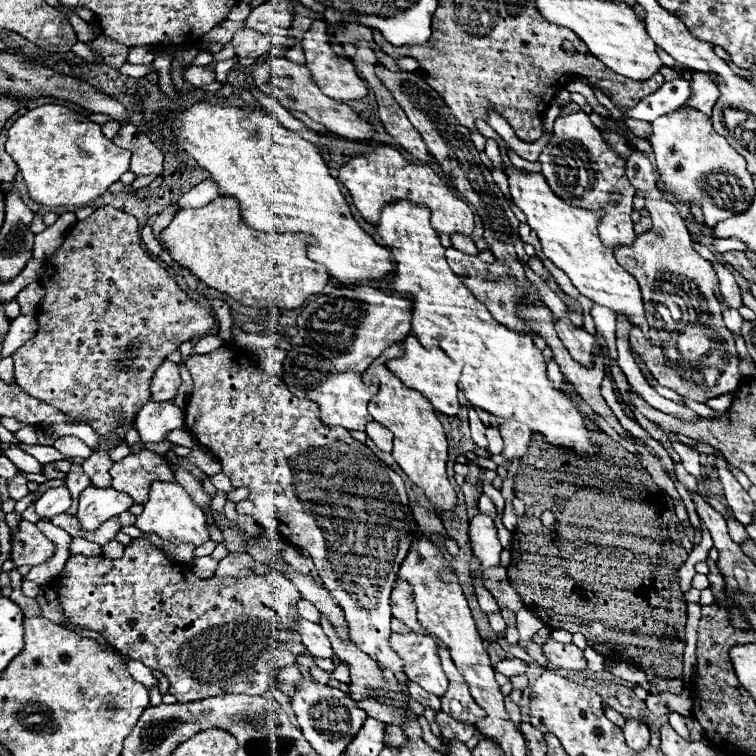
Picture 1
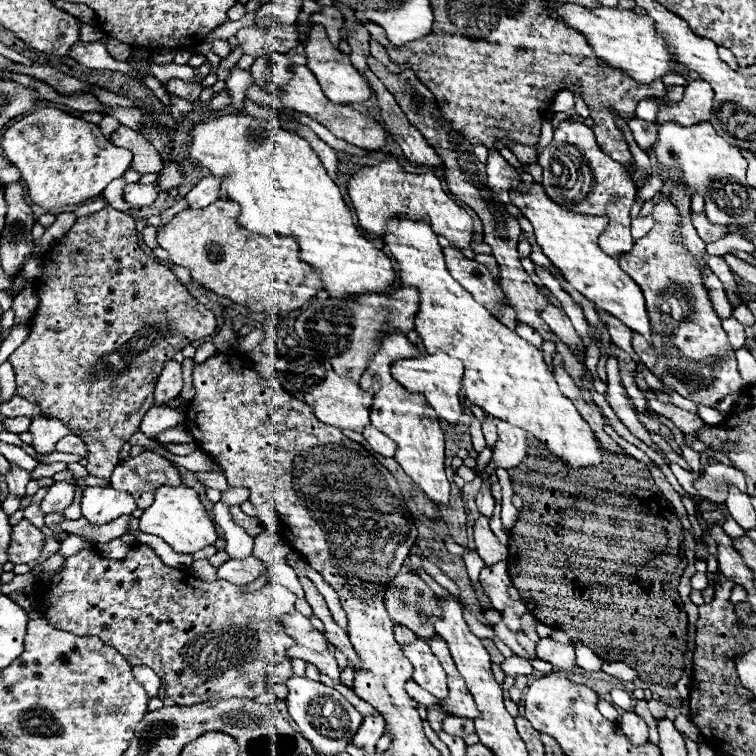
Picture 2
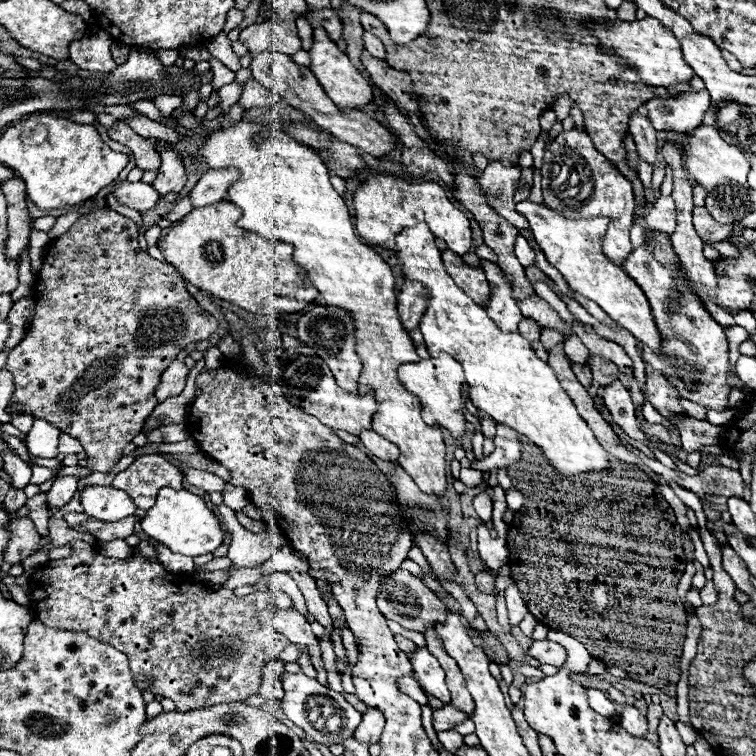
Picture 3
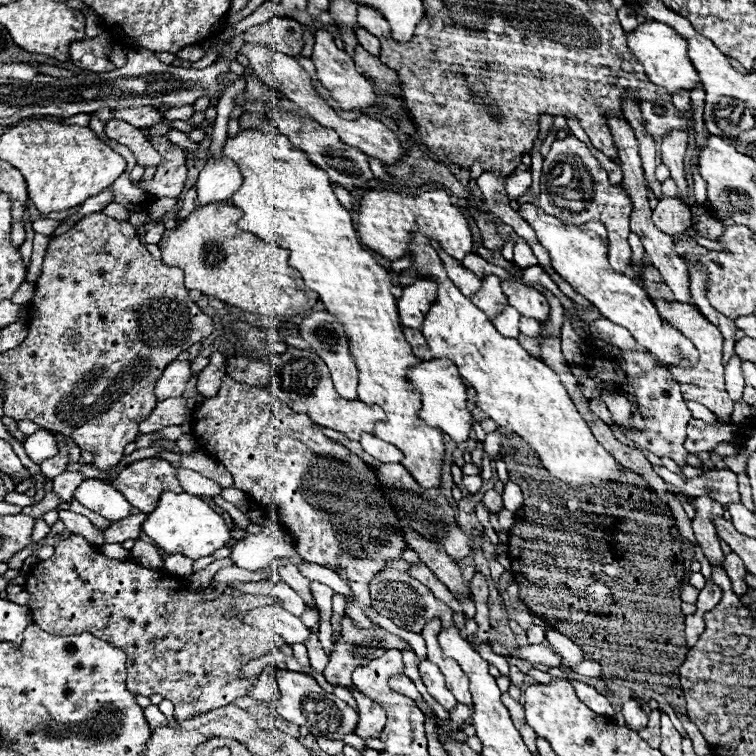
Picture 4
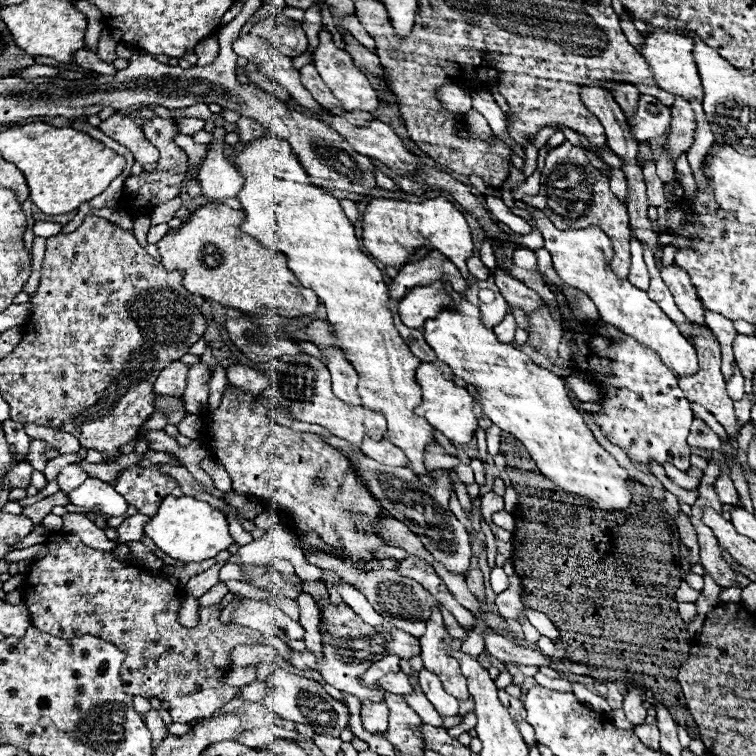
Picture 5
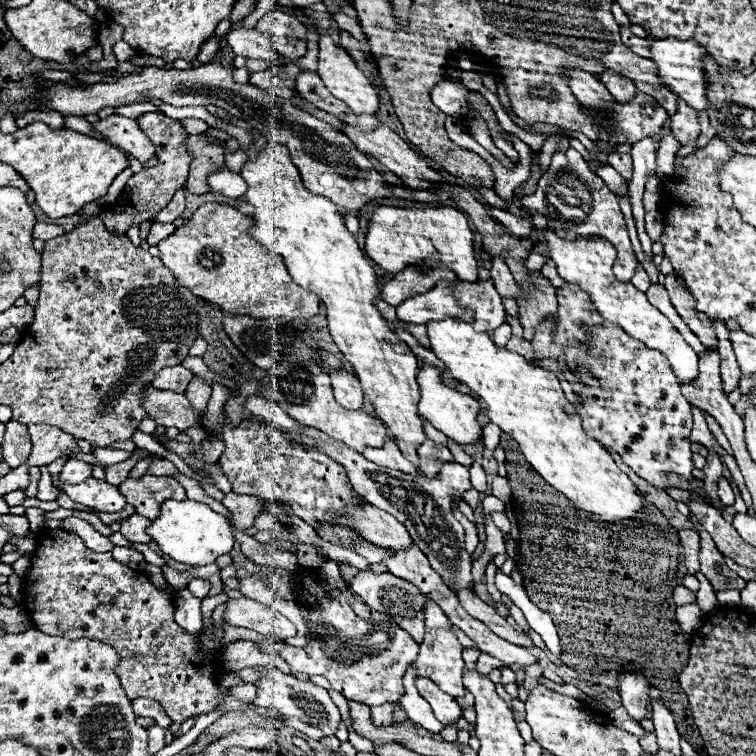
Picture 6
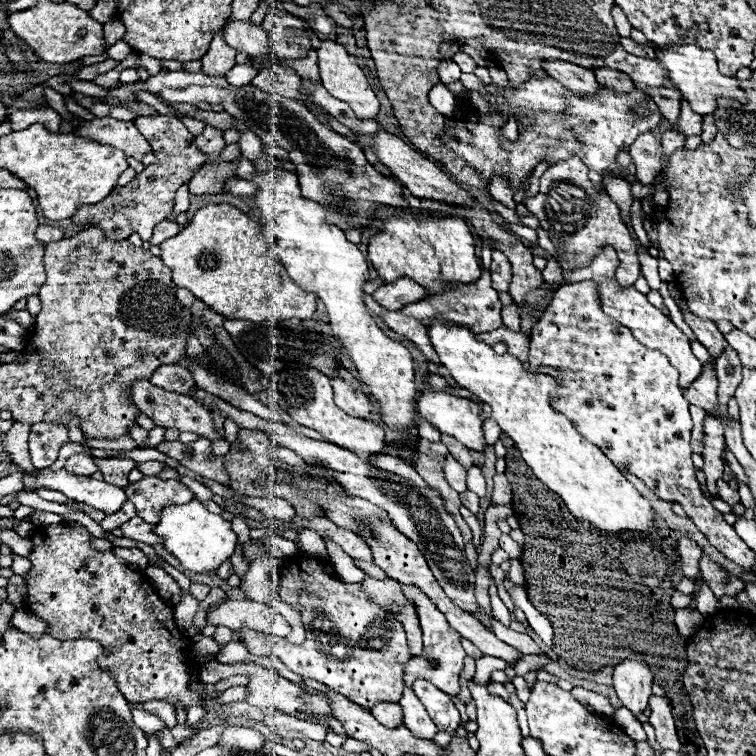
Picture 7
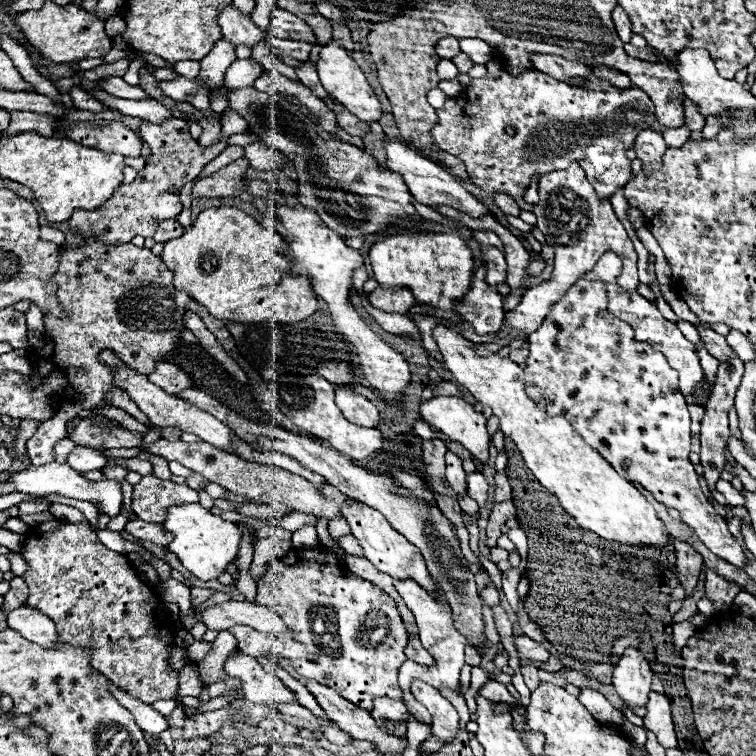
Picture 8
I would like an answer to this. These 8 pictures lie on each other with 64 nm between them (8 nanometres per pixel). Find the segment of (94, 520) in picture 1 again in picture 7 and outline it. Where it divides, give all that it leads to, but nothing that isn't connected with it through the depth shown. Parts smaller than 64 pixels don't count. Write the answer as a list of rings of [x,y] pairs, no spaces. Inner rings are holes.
[[[38,468],[36,472],[24,474],[22,478],[24,490],[38,492],[42,488],[62,492],[70,500],[84,502],[88,506],[94,506],[96,510],[102,510],[104,514],[114,514],[122,508],[126,502],[126,494],[122,488],[108,484],[104,480],[94,478],[76,478],[70,472],[62,470],[50,470],[50,468]]]

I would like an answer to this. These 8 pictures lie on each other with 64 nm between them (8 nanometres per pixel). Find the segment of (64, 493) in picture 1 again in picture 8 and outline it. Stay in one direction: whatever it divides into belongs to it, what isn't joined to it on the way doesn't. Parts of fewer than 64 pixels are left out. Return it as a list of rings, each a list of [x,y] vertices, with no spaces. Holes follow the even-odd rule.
[[[76,444],[76,450],[68,456],[68,464],[78,472],[90,472],[90,470],[102,470],[106,466],[106,456],[100,448],[90,448]]]

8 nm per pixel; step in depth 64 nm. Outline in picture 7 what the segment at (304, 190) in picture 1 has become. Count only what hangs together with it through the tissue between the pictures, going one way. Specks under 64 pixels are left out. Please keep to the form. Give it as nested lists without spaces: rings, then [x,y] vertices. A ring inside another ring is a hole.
[[[274,158],[270,170],[252,182],[258,184],[256,202],[268,220],[266,234],[276,238],[272,252],[276,252],[290,278],[304,290],[314,292],[326,306],[330,316],[330,328],[336,340],[344,344],[344,354],[352,358],[358,368],[360,382],[370,390],[370,396],[378,402],[382,420],[394,430],[408,430],[414,424],[414,362],[410,352],[396,340],[388,338],[370,316],[364,304],[362,286],[368,282],[368,264],[356,244],[346,240],[346,234],[324,220],[326,210],[300,196],[296,174],[282,168],[282,160]]]

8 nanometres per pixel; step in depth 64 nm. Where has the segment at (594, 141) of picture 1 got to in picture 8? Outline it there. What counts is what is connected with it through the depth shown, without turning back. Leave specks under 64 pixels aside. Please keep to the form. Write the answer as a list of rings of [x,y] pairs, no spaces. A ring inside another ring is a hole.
[[[572,162],[568,170],[544,174],[540,178],[538,194],[540,194],[540,202],[534,206],[534,214],[538,218],[538,230],[544,234],[546,244],[556,248],[552,278],[548,282],[542,282],[536,288],[528,288],[524,292],[520,304],[506,316],[504,326],[498,332],[498,338],[494,342],[474,344],[476,350],[480,350],[480,354],[484,354],[484,350],[488,350],[488,354],[494,354],[504,346],[510,346],[510,342],[514,338],[518,338],[520,334],[522,336],[532,334],[532,330],[536,330],[544,322],[544,318],[548,316],[552,306],[564,296],[568,286],[572,286],[576,280],[580,280],[582,274],[592,270],[596,266],[598,258],[608,250],[618,254],[624,262],[622,274],[618,276],[618,284],[624,290],[638,290],[638,286],[640,286],[634,244],[628,238],[628,232],[624,230],[620,220],[616,218],[610,202],[598,200],[592,184],[586,180],[586,174],[578,166],[578,162]],[[520,316],[524,318],[524,322],[520,322]]]

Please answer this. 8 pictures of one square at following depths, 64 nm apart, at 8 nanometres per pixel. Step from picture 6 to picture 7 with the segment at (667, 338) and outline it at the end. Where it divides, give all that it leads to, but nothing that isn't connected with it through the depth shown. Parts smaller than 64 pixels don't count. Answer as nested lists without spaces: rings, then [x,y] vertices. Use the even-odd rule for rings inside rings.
[[[604,246],[602,252],[590,262],[590,266],[582,268],[582,270],[574,270],[574,272],[564,272],[564,278],[566,282],[584,282],[584,280],[592,280],[598,284],[598,292],[600,292],[600,298],[602,298],[602,310],[610,316],[610,318],[616,318],[620,324],[628,326],[634,334],[636,340],[640,340],[644,346],[648,348],[656,348],[660,350],[664,356],[668,356],[670,364],[680,372],[680,388],[688,388],[700,374],[702,374],[702,364],[700,360],[692,354],[690,350],[690,340],[688,336],[684,336],[676,326],[674,322],[664,316],[658,308],[654,308],[644,294],[640,294],[638,290],[634,290],[632,286],[630,288],[622,288],[616,280],[614,280],[614,272],[616,272],[616,266],[620,264],[618,256],[616,256],[616,250],[612,246]]]

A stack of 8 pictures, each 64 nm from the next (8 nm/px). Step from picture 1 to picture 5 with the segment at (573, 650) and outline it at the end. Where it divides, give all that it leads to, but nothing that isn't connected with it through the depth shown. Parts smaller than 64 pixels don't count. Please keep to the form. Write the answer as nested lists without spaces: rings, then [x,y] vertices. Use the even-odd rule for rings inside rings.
[[[484,630],[484,646],[486,646],[486,652],[490,652],[494,658],[498,658],[504,664],[524,664],[524,666],[548,664],[548,660],[540,652],[518,646],[508,638],[496,634],[494,630]]]

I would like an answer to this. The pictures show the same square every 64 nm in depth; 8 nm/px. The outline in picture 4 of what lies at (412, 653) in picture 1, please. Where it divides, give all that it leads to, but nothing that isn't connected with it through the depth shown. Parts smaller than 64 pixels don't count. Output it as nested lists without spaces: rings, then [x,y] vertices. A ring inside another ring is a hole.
[[[422,660],[418,668],[420,668],[422,682],[424,682],[424,686],[428,688],[430,696],[432,696],[438,704],[442,704],[444,710],[448,710],[448,712],[454,710],[454,706],[456,706],[458,702],[456,702],[456,698],[452,698],[450,690],[444,686],[444,676],[440,674],[440,670],[438,670],[434,664],[430,664],[428,660]]]

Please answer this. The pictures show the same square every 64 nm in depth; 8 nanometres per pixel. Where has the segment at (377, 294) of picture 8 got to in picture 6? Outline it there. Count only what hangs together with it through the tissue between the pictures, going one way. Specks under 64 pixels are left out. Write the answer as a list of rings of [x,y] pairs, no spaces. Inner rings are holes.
[[[438,266],[434,270],[420,272],[418,268],[408,268],[400,274],[396,274],[388,284],[380,288],[380,300],[388,302],[390,306],[398,306],[404,302],[404,298],[412,298],[412,294],[422,294],[424,290],[430,290],[436,282],[456,282],[456,274]]]

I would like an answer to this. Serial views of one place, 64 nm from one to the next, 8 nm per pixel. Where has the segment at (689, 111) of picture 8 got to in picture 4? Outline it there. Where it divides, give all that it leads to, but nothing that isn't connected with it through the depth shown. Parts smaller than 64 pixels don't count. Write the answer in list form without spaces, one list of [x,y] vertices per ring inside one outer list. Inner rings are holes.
[[[680,90],[678,94],[672,96],[672,102],[674,102],[674,106],[676,106],[678,112],[688,112],[690,110],[690,92]],[[676,130],[676,132],[668,132],[668,136],[664,136],[664,140],[660,144],[662,162],[670,168],[672,180],[680,188],[682,202],[686,202],[686,194],[688,194],[686,180],[684,180],[684,156],[686,156],[688,140],[690,140],[688,130]]]

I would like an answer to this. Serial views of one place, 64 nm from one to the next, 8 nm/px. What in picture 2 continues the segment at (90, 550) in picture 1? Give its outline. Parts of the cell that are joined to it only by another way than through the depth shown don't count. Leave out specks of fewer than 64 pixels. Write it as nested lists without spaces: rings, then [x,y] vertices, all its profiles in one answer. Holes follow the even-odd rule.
[[[70,534],[70,536],[61,543],[58,553],[61,554],[64,558],[67,558],[74,554],[77,554],[80,552],[80,550],[90,550],[93,548],[96,548],[95,544],[92,545],[82,537]]]

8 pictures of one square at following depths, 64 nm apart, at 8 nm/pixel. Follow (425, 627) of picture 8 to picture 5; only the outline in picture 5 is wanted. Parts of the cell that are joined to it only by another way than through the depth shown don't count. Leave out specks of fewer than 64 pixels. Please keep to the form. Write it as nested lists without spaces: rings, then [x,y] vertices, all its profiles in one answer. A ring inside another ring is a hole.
[[[432,608],[432,614],[426,622],[426,634],[420,638],[420,644],[424,668],[432,670],[440,678],[448,694],[456,696],[458,700],[466,700],[468,698],[466,678],[460,674],[458,658],[452,656],[452,650],[460,650],[462,642],[448,634],[440,608]]]

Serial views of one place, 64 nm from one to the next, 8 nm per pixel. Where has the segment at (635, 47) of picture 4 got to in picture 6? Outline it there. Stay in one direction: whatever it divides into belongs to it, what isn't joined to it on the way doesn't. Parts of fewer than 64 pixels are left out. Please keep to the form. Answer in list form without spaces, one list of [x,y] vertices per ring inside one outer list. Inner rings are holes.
[[[676,38],[652,40],[652,60],[660,70],[662,82],[698,112],[708,110],[708,96],[706,96],[708,82],[704,78],[704,54],[706,50],[696,40],[676,40]]]

